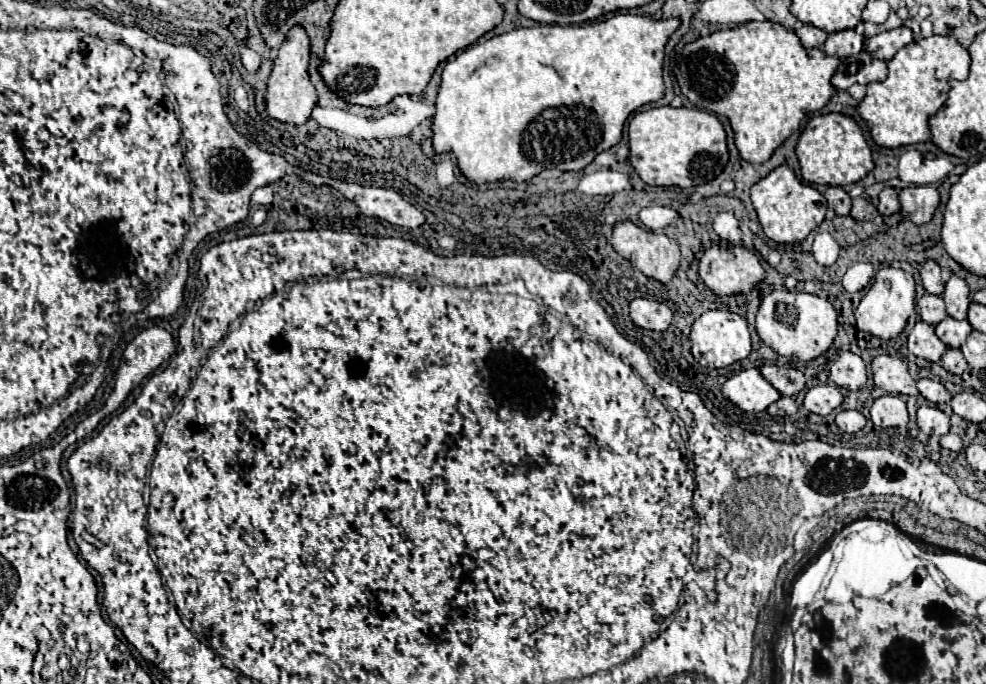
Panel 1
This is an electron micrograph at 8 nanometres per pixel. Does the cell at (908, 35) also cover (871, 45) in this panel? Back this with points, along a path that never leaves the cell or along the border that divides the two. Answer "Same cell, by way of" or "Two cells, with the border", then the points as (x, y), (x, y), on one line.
Same cell, by way of (898, 40), (874, 41)

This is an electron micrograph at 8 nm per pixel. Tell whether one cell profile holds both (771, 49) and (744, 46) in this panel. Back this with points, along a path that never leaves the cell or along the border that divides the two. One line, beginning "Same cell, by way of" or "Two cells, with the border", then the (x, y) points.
Same cell, by way of (757, 42)

